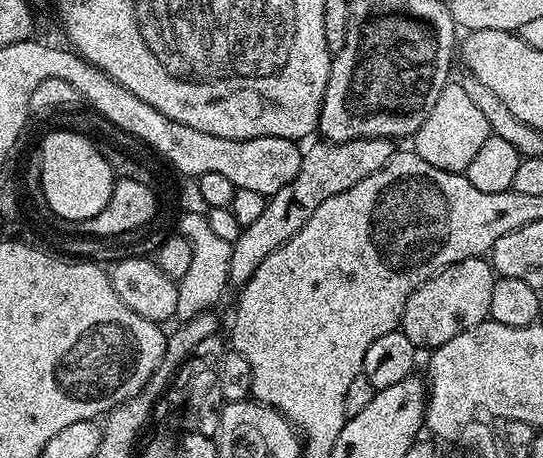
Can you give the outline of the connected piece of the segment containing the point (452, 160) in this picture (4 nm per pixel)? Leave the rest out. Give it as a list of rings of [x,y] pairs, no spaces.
[[[448,83],[437,95],[437,103],[433,103],[433,111],[421,123],[421,127],[413,138],[413,151],[425,163],[437,167],[441,171],[466,174],[469,163],[473,163],[477,151],[492,137],[492,131],[485,115],[469,100],[465,87],[458,83]]]

